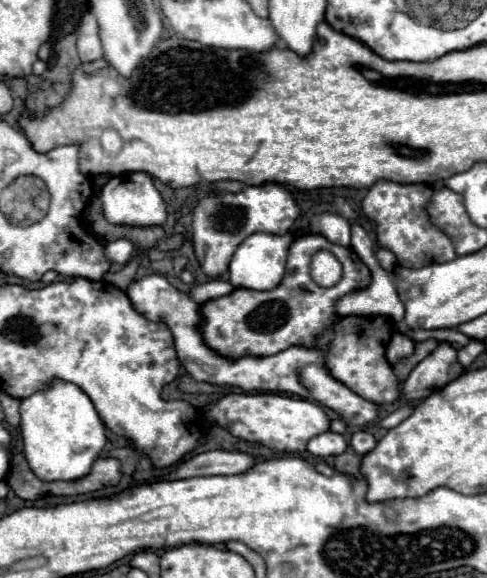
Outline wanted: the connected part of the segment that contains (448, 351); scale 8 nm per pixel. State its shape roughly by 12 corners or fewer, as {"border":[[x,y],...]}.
{"border":[[449,342],[421,360],[403,382],[403,398],[423,400],[463,368]]}

